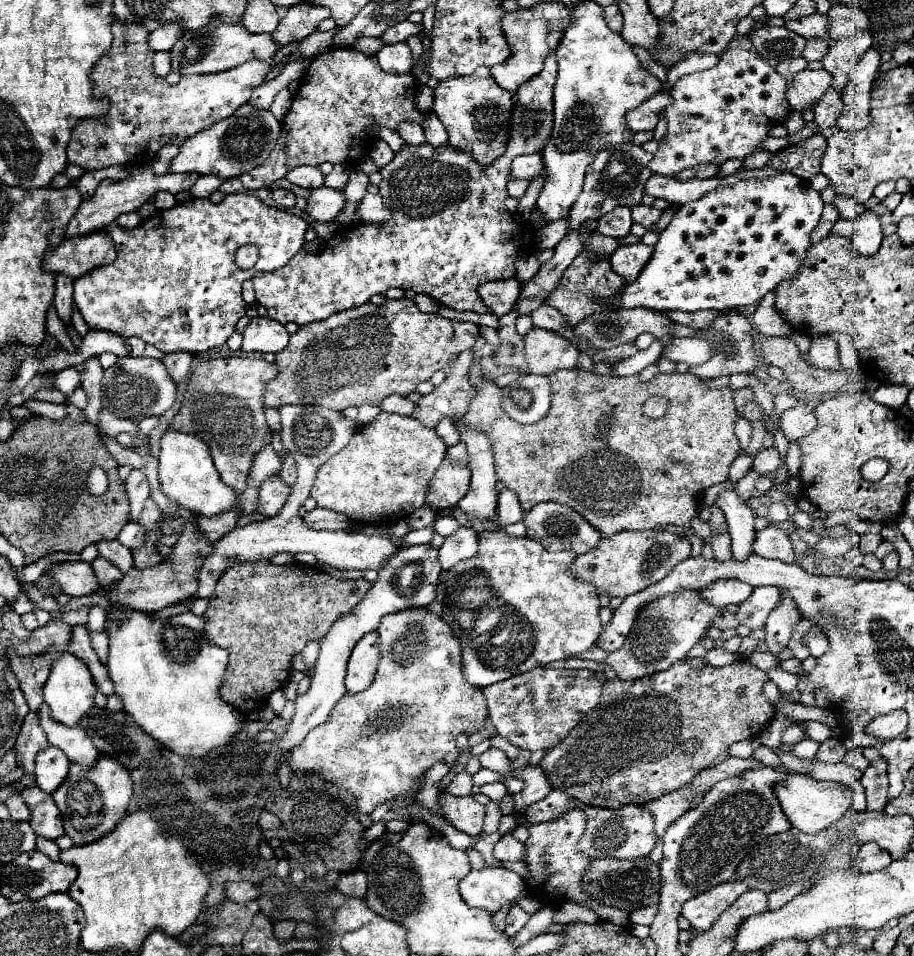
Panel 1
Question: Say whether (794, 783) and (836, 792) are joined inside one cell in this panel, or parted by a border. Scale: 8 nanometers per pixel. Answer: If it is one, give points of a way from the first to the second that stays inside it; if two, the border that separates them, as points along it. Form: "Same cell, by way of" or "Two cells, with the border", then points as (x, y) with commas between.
Same cell, by way of (834, 794)

